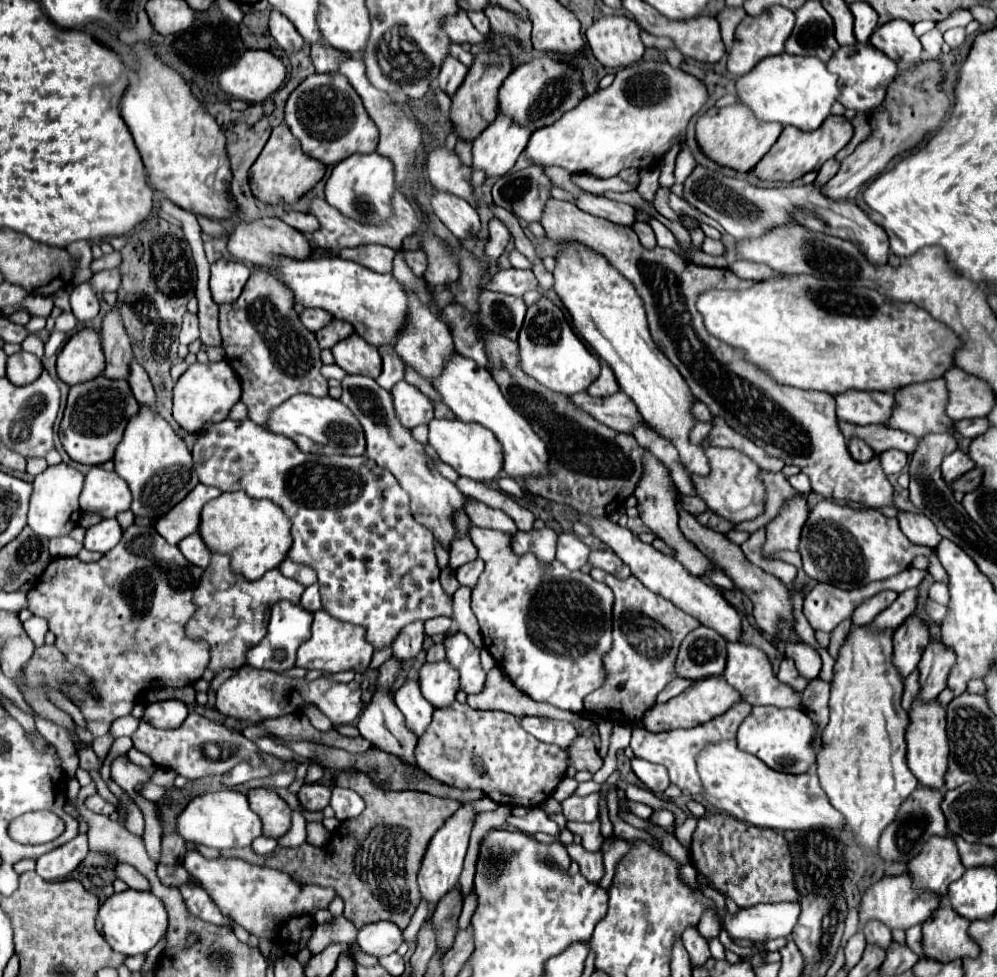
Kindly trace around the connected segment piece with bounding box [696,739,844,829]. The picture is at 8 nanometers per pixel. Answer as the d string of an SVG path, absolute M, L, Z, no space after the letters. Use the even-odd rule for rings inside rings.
M736 739L706 743L698 753L698 773L702 779L702 799L756 827L768 829L812 829L812 827L842 827L842 815L830 805L818 783L816 773L778 773L764 765L758 757L738 749Z

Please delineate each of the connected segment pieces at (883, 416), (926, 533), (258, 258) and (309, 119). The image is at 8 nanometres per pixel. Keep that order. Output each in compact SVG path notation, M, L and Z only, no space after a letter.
M850 389L850 391L838 393L834 399L836 399L838 419L854 425L886 423L894 405L892 393L882 393L882 391Z
M900 511L896 519L900 523L902 533L916 545L926 545L926 547L934 549L942 541L934 523L930 523L930 519L926 519L926 515L922 515L922 513Z
M264 217L256 223L238 223L236 229L232 231L232 235L228 237L228 253L236 259L236 261L242 261L246 265L258 265L258 263L266 263L268 257L272 253L280 253L280 255L290 255L290 257L296 257L296 259L302 259L302 257L308 257L310 255L310 243L308 239L296 231L294 227L286 225L282 219L276 219L276 217Z
M314 73L302 81L286 101L284 123L302 143L306 155L326 165L336 165L354 153L374 153L378 145L378 127L368 119L362 99L340 73Z

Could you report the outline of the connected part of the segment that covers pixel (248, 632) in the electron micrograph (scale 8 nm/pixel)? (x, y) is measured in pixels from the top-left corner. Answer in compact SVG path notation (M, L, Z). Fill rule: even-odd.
M216 553L194 593L198 609L186 625L186 633L192 639L210 643L210 669L214 673L220 673L226 667L242 667L246 651L258 645L266 635L266 615L270 605L282 599L298 603L302 591L304 587L298 581L284 577L280 569L270 569L258 581L248 581L242 575L232 573L230 555Z

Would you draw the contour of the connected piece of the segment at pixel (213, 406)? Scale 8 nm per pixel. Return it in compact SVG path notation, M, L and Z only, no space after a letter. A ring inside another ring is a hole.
M208 361L208 363L192 363L176 381L174 387L174 419L188 433L198 433L206 423L216 423L228 417L234 403L240 401L242 389L238 383L238 375L226 361Z

